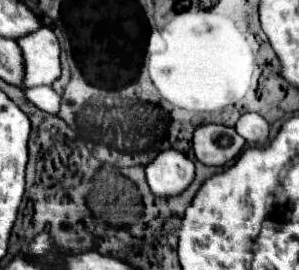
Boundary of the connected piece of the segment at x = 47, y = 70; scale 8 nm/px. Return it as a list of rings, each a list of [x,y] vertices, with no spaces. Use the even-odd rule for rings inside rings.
[[[48,27],[16,39],[24,57],[24,85],[52,85],[60,77],[58,39]]]

